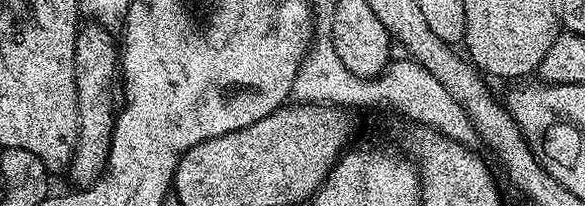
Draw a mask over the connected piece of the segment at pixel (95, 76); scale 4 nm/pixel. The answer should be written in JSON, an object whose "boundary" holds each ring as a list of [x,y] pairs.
{"boundary":[[[99,22],[85,23],[76,33],[74,42],[74,78],[78,90],[78,142],[72,155],[70,173],[77,189],[89,188],[99,176],[104,173],[104,167],[108,165],[110,154],[110,142],[112,141],[112,126],[116,121],[117,105],[112,105],[112,87],[118,84],[118,42],[112,38],[113,29],[105,28]]]}

